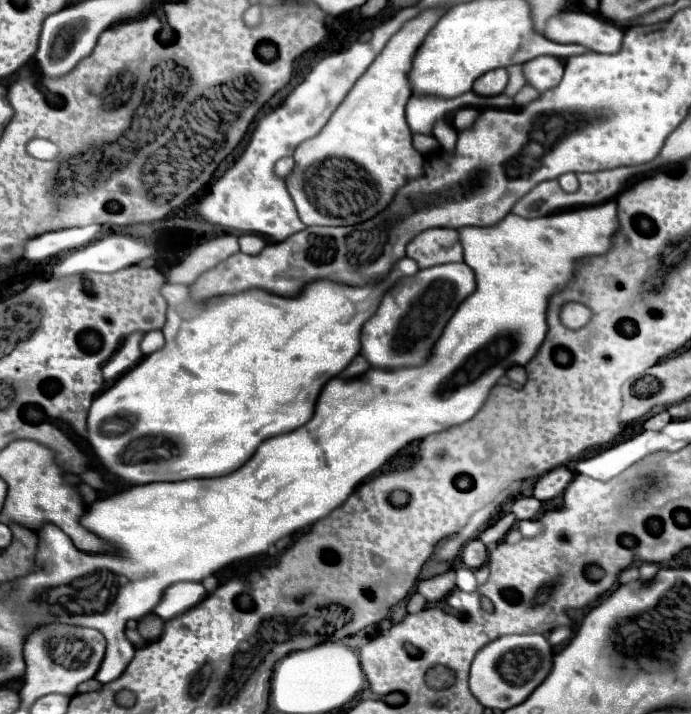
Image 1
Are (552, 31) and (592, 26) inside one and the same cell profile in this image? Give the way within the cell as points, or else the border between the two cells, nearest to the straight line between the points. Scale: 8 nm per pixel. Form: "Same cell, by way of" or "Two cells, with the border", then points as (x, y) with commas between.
Same cell, by way of (572, 29)

